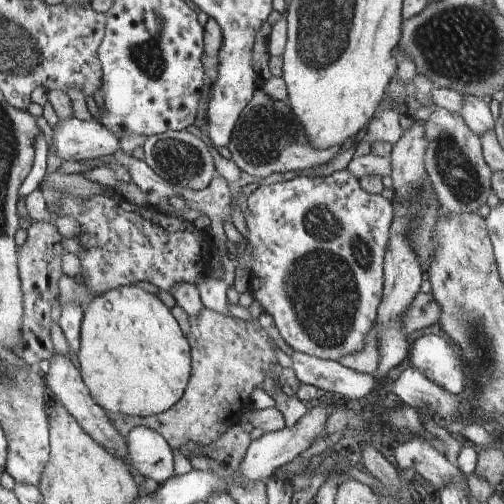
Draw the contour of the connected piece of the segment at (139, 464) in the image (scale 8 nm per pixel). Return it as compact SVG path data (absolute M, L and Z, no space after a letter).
M139 425L130 430L126 442L129 465L152 486L160 486L174 476L174 452L160 433Z

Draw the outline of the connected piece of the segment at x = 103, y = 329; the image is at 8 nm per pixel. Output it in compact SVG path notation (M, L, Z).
M125 285L96 296L84 310L78 366L93 400L106 412L148 417L168 411L185 395L191 379L188 342L156 295Z

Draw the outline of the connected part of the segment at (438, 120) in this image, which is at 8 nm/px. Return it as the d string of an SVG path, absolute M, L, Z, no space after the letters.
M444 108L434 111L425 124L425 138L428 142L425 153L425 170L429 177L430 188L436 194L436 200L447 212L476 213L485 203L493 191L491 190L491 177L494 172L489 168L483 156L481 138L464 123L460 113L451 112Z

